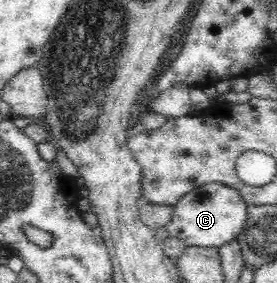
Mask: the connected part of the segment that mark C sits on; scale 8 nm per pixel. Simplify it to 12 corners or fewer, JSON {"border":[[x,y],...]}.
{"border":[[210,182],[172,206],[169,236],[219,248],[248,218],[238,190]]}

